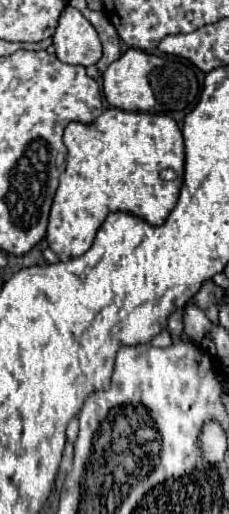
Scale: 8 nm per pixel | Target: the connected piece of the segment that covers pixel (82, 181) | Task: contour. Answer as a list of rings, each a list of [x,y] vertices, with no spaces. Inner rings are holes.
[[[109,107],[91,123],[71,121],[65,129],[63,141],[69,151],[67,167],[59,179],[59,187],[53,197],[49,227],[47,227],[49,249],[55,251],[61,261],[69,261],[83,255],[91,247],[97,229],[111,211],[135,213],[145,221],[149,221],[151,225],[161,225],[167,219],[169,211],[175,207],[179,197],[179,189],[183,183],[183,161],[185,161],[183,137],[177,123],[171,117],[157,113],[131,113]],[[167,167],[177,173],[175,181],[159,179],[161,169]]]

